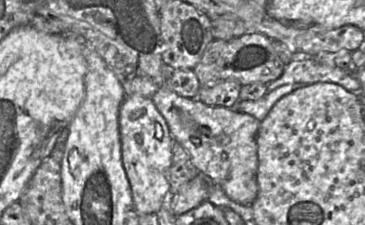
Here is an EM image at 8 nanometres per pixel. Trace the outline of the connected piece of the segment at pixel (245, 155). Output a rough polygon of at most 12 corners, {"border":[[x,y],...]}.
{"border":[[161,87],[152,101],[200,174],[258,194],[261,121]]}

